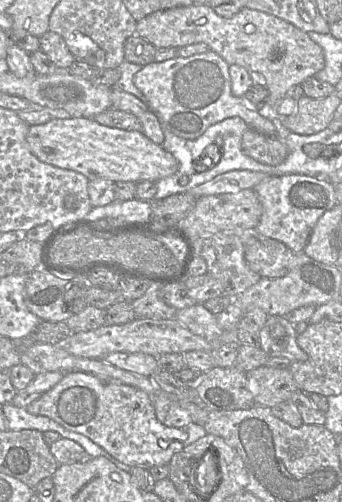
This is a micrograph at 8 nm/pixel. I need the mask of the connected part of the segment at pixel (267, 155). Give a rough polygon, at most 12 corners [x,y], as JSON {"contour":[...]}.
{"contour":[[251,128],[245,155],[272,166],[289,154],[284,142]]}

